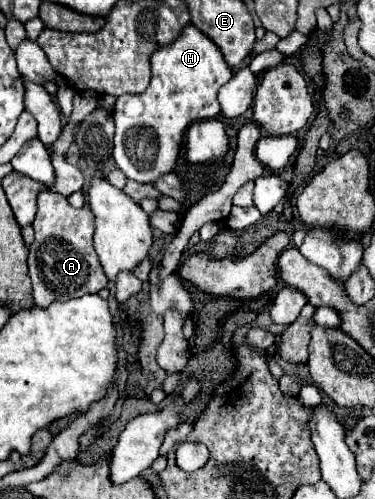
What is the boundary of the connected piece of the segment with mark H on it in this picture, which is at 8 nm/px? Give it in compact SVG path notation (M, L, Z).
M193 24L185 26L177 40L161 46L151 56L151 84L143 94L123 94L117 98L115 146L113 160L127 178L137 182L153 182L165 172L171 172L185 130L195 120L215 118L219 114L217 90L233 76L225 64L221 50Z

